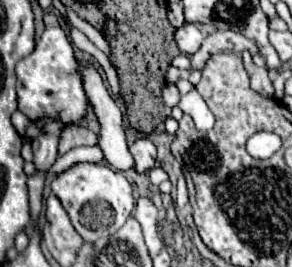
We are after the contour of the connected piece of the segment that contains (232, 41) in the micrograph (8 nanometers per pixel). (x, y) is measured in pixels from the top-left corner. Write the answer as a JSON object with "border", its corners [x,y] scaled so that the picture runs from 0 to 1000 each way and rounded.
{"border":[[[733,112],[733,120],[719,120],[719,127],[699,142],[685,187],[658,210],[658,255],[692,262],[699,240],[705,240],[705,225],[712,225],[726,202],[767,195],[767,187],[815,195],[815,202],[836,195],[836,187],[849,187],[863,210],[870,210],[870,202],[890,202],[877,157],[863,157],[856,142],[836,142],[829,127],[808,127],[808,120],[795,120],[795,112]]]}

